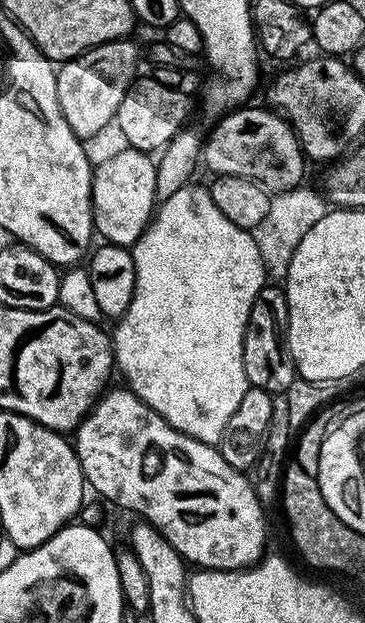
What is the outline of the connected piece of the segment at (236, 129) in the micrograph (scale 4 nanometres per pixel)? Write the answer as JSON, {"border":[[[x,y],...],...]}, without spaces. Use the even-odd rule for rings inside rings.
{"border":[[[243,105],[224,114],[219,124],[206,136],[201,159],[215,175],[251,179],[268,193],[293,190],[304,182],[305,156],[291,124],[274,110]]]}

